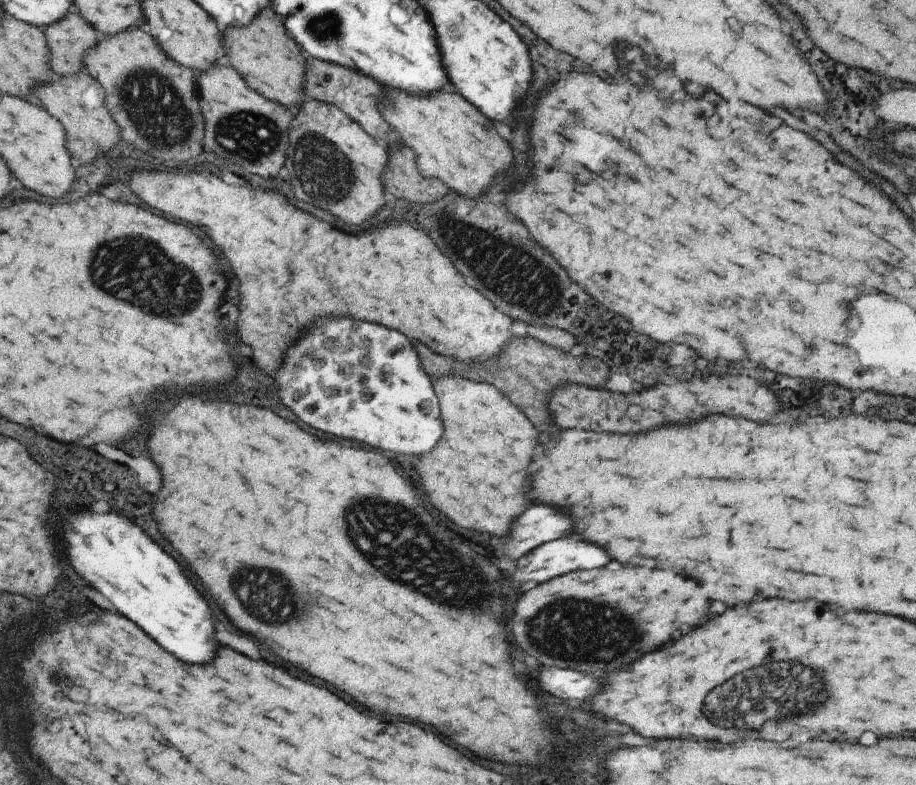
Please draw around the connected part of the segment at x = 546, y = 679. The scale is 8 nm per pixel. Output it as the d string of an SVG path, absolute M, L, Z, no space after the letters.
M543 668L537 674L539 686L559 698L571 700L587 700L601 690L601 682L593 676L573 672L573 670L559 670L559 668Z

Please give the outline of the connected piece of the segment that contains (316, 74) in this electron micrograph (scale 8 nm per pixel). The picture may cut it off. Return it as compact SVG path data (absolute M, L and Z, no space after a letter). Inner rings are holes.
M308 56L303 68L305 68L305 74L303 74L303 93L305 97L337 106L347 118L356 122L363 129L363 132L366 132L371 138L382 143L389 152L395 150L398 145L403 145L398 140L397 134L381 118L381 112L377 110L377 104L385 96L379 84L375 84L371 78L363 76L359 71L351 72L351 68L329 64L329 62L323 62L323 60Z

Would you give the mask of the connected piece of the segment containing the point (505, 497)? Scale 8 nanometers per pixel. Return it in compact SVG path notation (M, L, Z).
M460 375L439 376L431 379L433 392L439 405L439 418L445 432L437 448L433 448L427 456L417 458L417 464L415 464L415 470L427 494L427 500L435 508L439 508L441 514L445 514L451 522L455 522L461 528L485 532L497 538L501 534L505 536L509 532L511 522L517 518L519 512L527 508L527 502L529 502L525 466L529 466L529 458L535 446L539 444L537 430L493 385L471 381Z

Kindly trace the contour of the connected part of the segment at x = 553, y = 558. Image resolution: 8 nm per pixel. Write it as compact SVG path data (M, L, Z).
M569 536L569 538L559 538L559 540L551 540L543 546L537 546L529 552L529 560L527 560L527 554L517 560L517 572L513 574L513 582L511 584L523 584L523 582L535 582L535 584L541 584L545 582L547 578L555 578L555 576L561 576L569 570L591 570L591 568L601 568L609 562L609 556L603 548L595 546L595 544L589 544L589 542L583 542L583 540L577 540L575 536Z

